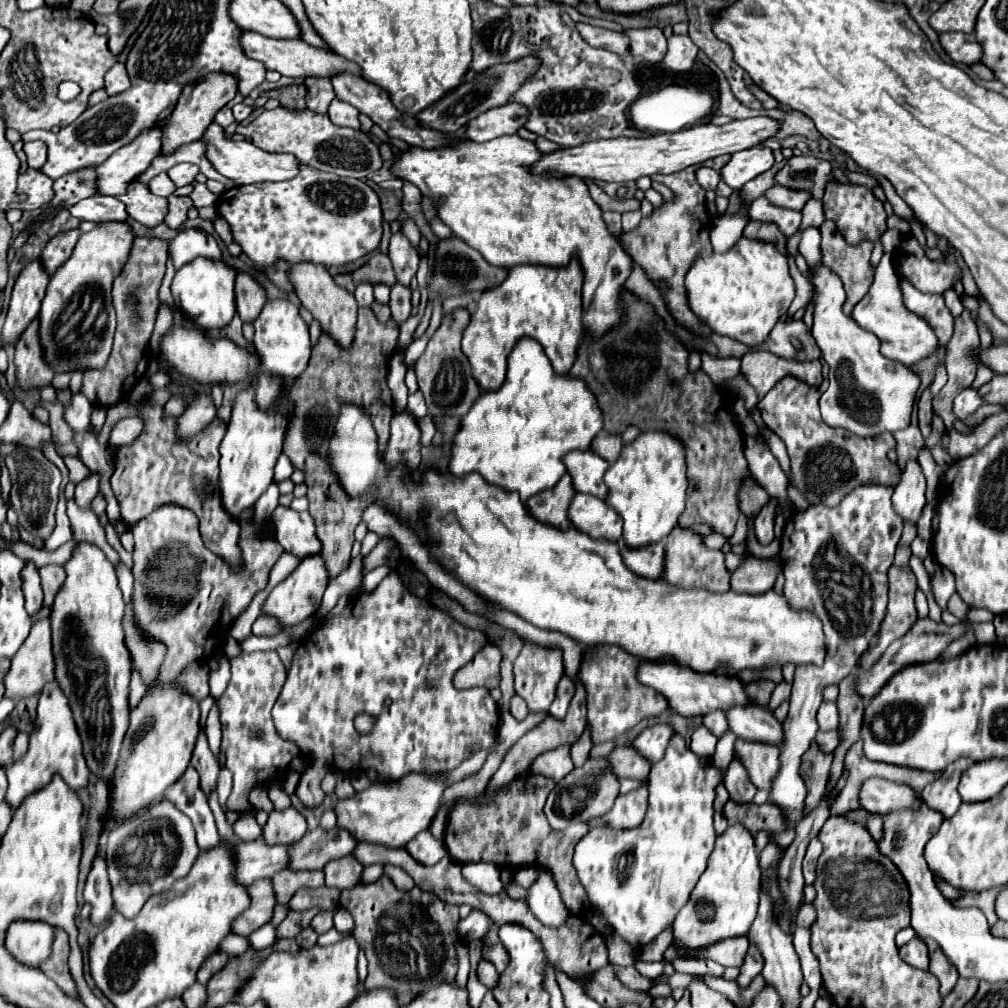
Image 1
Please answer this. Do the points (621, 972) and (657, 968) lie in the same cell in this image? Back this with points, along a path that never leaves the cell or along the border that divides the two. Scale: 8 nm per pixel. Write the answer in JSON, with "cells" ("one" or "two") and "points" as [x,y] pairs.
{"cells":"two","points":[[634,965],[637,968],[637,971],[641,973],[641,975],[644,975],[645,977],[652,979],[653,981]]}

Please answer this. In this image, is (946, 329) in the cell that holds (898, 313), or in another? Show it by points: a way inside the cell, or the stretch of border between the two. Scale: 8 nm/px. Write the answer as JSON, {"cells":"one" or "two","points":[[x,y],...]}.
{"cells":"two","points":[[900,277],[899,287],[902,291],[904,304],[909,311],[913,311],[913,313],[917,313],[917,315],[929,321],[939,338],[940,347]]}

